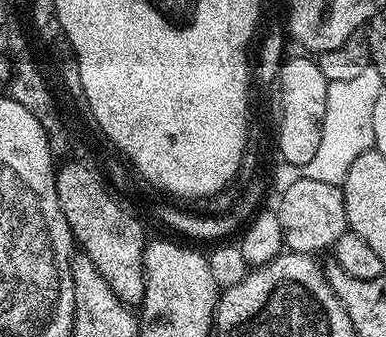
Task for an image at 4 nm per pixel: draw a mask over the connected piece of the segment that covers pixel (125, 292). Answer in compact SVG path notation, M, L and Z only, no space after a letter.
M71 159L58 166L55 174L55 186L57 187L57 203L61 203L61 211L71 228L71 235L76 246L81 248L82 256L93 259L93 267L101 271L105 283L113 287L113 295L121 299L126 305L138 307L143 304L145 295L145 277L143 275L143 250L145 248L145 236L143 237L143 225L138 221L136 214L131 211L122 213L108 200L107 194L99 186L99 180L94 168L90 164L79 159Z

